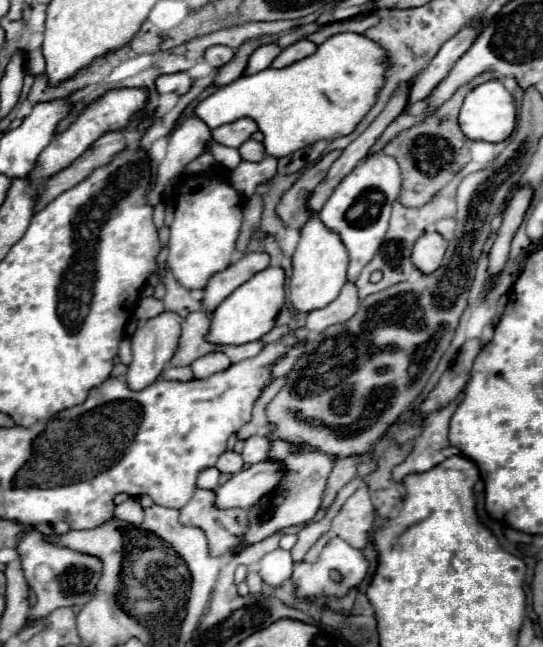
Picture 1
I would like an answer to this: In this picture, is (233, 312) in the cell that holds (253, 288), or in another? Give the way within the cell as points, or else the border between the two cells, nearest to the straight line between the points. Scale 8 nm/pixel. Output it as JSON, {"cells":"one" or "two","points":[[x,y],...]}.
{"cells":"one","points":[[245,301]]}

